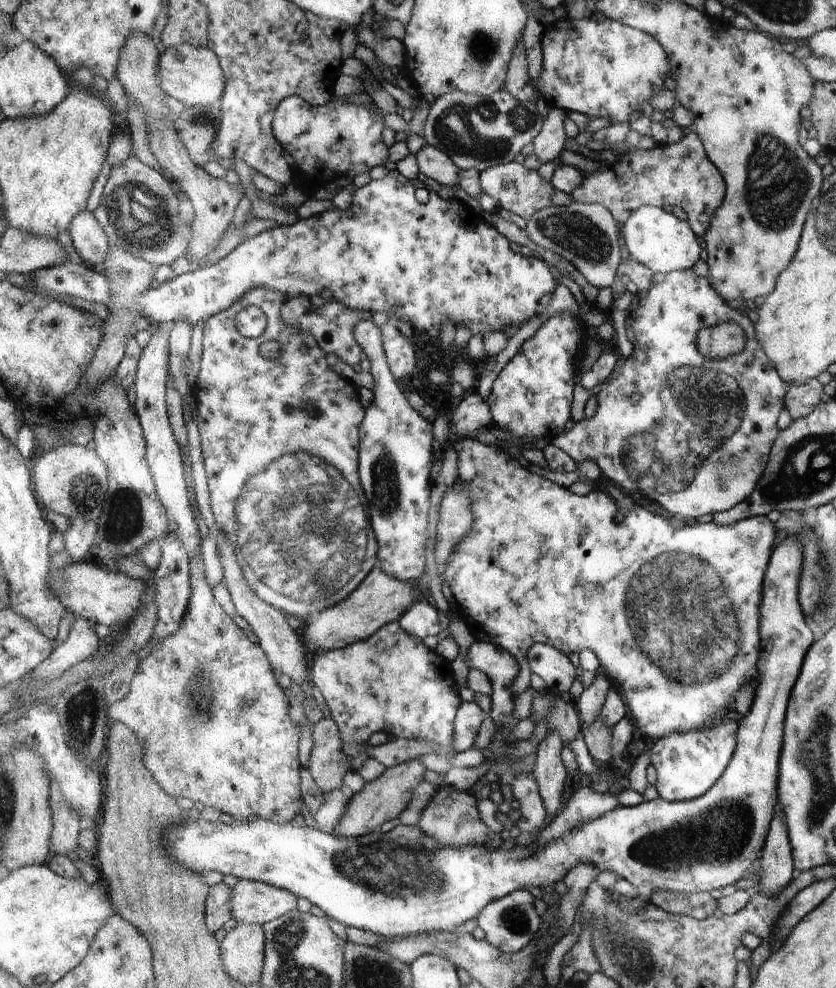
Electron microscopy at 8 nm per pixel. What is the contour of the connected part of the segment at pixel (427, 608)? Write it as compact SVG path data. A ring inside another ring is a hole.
M424 598L418 599L408 611L400 616L398 621L410 636L419 639L436 635L442 630L435 604L433 601Z

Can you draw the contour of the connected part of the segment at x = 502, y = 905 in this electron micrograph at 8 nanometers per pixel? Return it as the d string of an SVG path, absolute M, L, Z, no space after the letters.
M518 889L512 891L509 895L489 903L478 920L475 920L475 926L481 928L485 934L485 939L502 952L513 953L524 949L540 930L540 918L534 910L535 897L530 894L528 889Z

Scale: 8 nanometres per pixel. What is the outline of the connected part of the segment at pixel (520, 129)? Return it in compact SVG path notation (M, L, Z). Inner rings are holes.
M506 88L490 96L473 95L462 91L449 92L448 95L438 97L429 107L423 134L427 144L447 154L459 169L476 169L479 173L488 167L512 161L526 144L530 144L536 138L544 117L538 113L533 99L518 100Z

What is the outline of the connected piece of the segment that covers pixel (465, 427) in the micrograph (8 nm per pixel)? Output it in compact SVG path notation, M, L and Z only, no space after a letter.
M474 390L464 395L464 399L452 413L452 436L455 438L461 438L461 434L474 434L492 426L493 415L489 403Z

